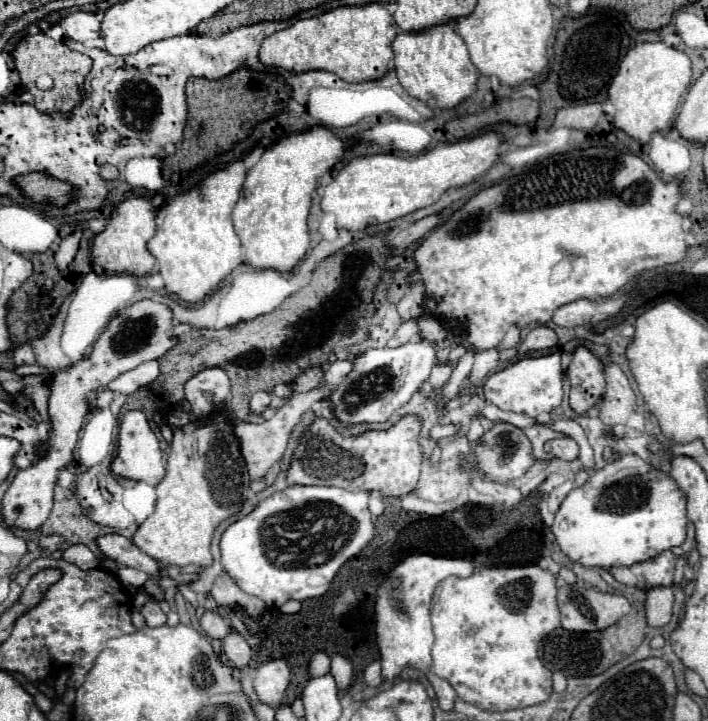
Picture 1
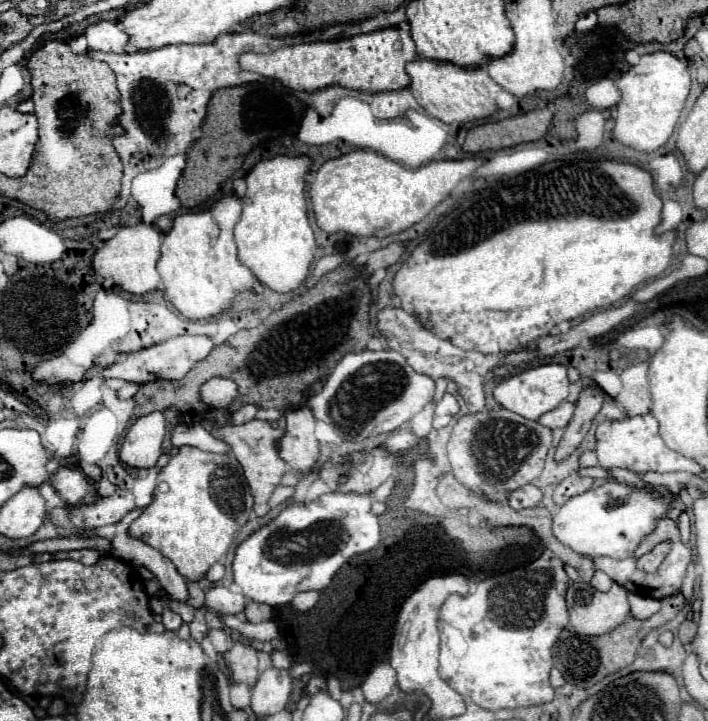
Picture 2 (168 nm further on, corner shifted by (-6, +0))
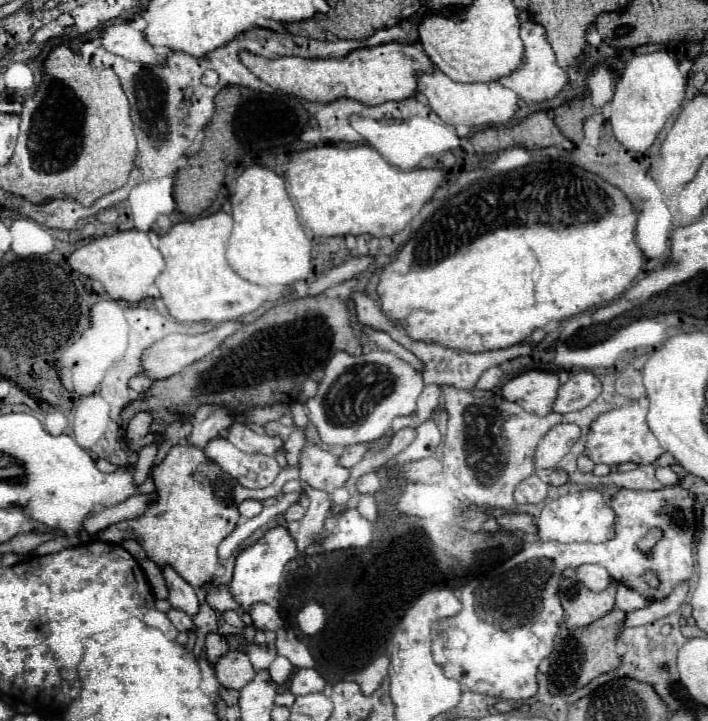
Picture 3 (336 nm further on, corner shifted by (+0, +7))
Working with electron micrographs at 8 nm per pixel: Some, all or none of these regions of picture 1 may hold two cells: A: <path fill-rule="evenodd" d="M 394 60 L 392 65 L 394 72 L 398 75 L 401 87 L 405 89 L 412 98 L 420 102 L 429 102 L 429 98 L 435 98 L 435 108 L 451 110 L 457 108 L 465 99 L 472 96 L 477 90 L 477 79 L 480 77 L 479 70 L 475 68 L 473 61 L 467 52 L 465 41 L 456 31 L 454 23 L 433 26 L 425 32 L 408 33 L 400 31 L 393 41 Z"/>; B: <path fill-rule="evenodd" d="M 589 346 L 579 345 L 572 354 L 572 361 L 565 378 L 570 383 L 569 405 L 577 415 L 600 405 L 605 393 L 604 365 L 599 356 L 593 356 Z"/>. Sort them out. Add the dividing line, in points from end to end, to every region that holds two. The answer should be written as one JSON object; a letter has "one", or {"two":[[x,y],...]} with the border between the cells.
{"A":"one","B":"one"}

